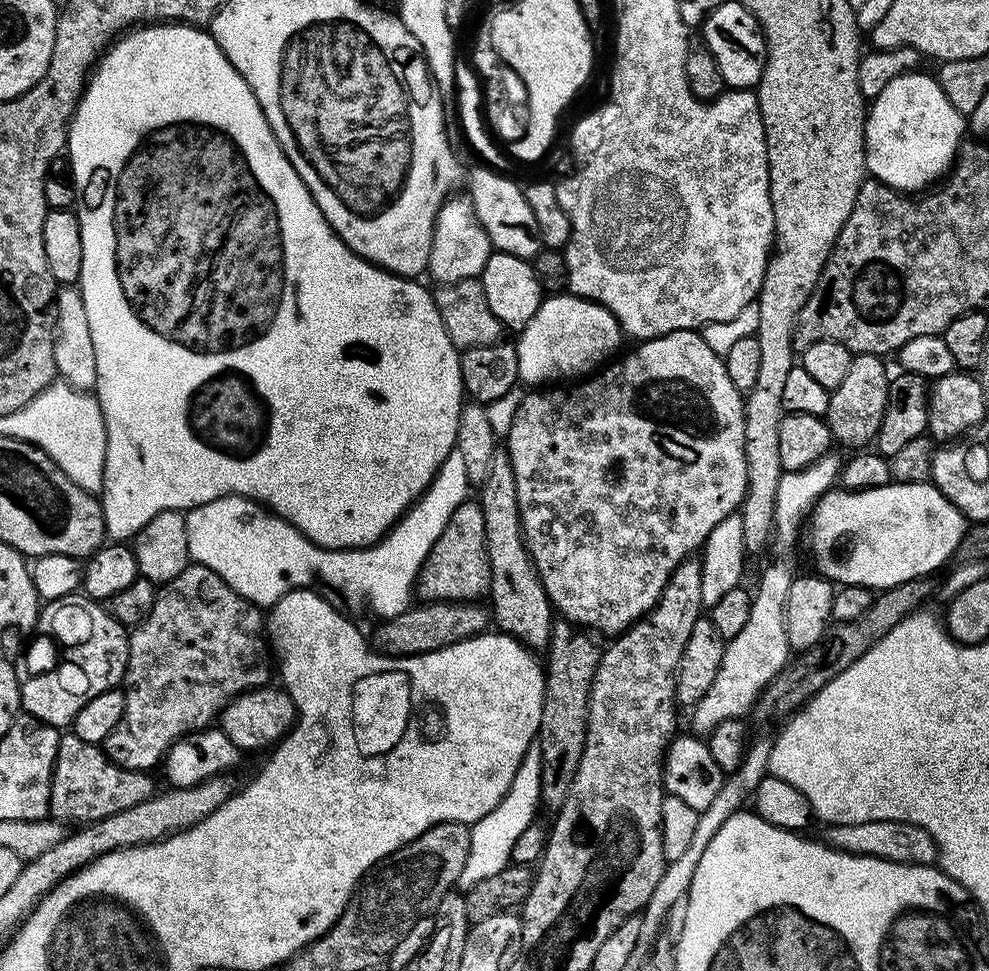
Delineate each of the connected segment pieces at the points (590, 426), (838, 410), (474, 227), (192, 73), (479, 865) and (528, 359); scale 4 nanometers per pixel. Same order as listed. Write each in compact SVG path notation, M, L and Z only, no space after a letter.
M690 328L662 334L653 340L637 343L635 347L625 360L620 360L617 364L609 363L591 378L584 378L567 386L529 391L532 393L521 399L506 437L506 451L514 466L514 486L518 486L518 508L524 527L524 545L532 556L550 604L571 624L591 630L601 637L608 636L607 638L619 636L651 612L674 570L695 553L692 551L696 547L697 551L707 544L708 537L729 519L728 515L741 507L748 486L744 449L745 397L738 390L738 386L730 382L730 374L726 374L722 357L710 350L710 346L706 346L699 331Z
M853 355L845 381L829 393L830 406L827 407L825 420L831 426L831 434L838 444L862 448L875 439L885 414L885 402L888 397L890 378L888 373L886 374L884 363L885 361L876 355Z
M467 195L455 196L445 200L436 215L426 272L436 279L437 285L477 279L494 251L492 240L486 234L480 219L476 217L476 205Z
M161 22L161 23L158 23L158 24L149 24L149 25L147 25L147 26L140 26L140 27L137 27L137 28L136 28L136 29L135 29L135 30L132 30L132 31L129 31L129 32L128 32L128 33L127 33L127 34L124 34L124 35L121 35L121 36L120 36L120 37L119 37L119 39L117 39L117 40L116 40L116 41L115 41L115 43L113 43L113 44L112 44L112 45L111 45L111 47L109 47L109 48L108 48L108 49L107 49L107 51L105 51L105 53L104 53L104 55L103 55L103 56L101 56L101 57L100 57L100 59L99 59L99 61L98 61L98 63L97 63L97 65L96 65L96 67L95 67L95 69L94 69L94 71L93 71L93 72L92 72L92 73L91 73L91 76L90 76L90 79L89 79L89 81L88 81L88 83L87 83L87 85L86 85L86 87L85 87L85 89L84 89L84 95L83 95L83 96L81 96L81 97L80 97L80 99L79 99L79 101L78 101L78 103L77 103L77 106L76 106L76 110L75 110L75 112L73 112L73 113L72 113L72 118L71 118L71 121L70 121L70 123L69 123L69 125L68 125L68 143L67 143L67 145L66 145L66 156L67 156L67 159L68 159L68 160L69 160L69 161L70 161L70 163L71 163L71 165L72 165L72 183L73 183L73 185L74 185L74 193L75 193L75 192L76 192L76 205L74 205L74 208L75 208L75 211L76 211L76 212L77 212L77 213L78 213L78 215L79 215L79 217L80 217L80 233L81 233L81 234L82 234L82 270L81 270L81 271L80 271L80 278L79 278L79 281L78 281L78 287L79 287L79 289L80 289L80 293L81 293L81 294L82 294L82 298L83 298L83 299L84 299L84 301L85 301L85 302L86 302L86 322L90 322L90 338L91 338L91 339L92 339L92 358L93 358L93 361L94 361L94 395L95 395L95 398L96 398L96 400L97 400L97 402L99 402L99 403L100 403L100 406L101 406L101 412L102 412L102 414L103 414L103 415L104 415L104 418L105 418L105 428L106 428L106 434L107 434L107 435L108 435L108 437L107 437L107 438L106 438L106 458L105 458L105 470L104 470L104 485L103 485L103 489L102 489L102 507L103 507L103 510L104 510L104 531L105 531L105 533L106 533L106 536L107 536L107 539L108 539L108 540L109 540L109 541L112 541L112 542L128 542L128 541L131 541L131 540L132 540L132 539L133 539L133 537L135 537L135 535L136 535L136 533L137 533L137 532L140 532L140 531L141 531L141 530L142 530L142 526L146 526L146 522L150 522L150 518L154 518L154 514L158 514L158 513L159 513L159 512L165 512L165 511L166 511L166 510L191 510L191 509L193 509L193 508L197 508L197 507L198 507L198 506L202 506L202 505L203 505L203 504L205 504L205 503L206 503L206 502L214 502L214 501L215 501L215 500L217 500L217 499L218 499L218 498L222 498L222 497L223 497L223 496L230 496L230 495L234 495L234 496L245 496L245 497L246 497L246 499L247 499L247 500L254 500L254 501L256 501L256 503L257 503L257 504L259 504L259 505L261 505L261 506L263 506L263 507L265 507L265 508L267 508L267 509L269 509L269 510L271 510L271 511L273 511L273 512L275 512L275 513L276 513L276 515L278 515L278 516L280 516L280 517L281 517L281 518L283 518L283 519L284 519L284 520L285 520L285 521L286 521L286 523L287 523L287 524L293 524L293 526L294 526L294 527L295 527L295 528L296 528L296 529L297 529L297 530L298 530L298 531L300 531L300 533L302 533L302 535L303 535L303 536L305 536L305 537L306 537L306 538L310 538L310 539L311 539L311 540L313 540L313 542L314 542L314 543L316 543L316 545L317 545L317 546L318 546L318 547L320 547L320 548L369 548L369 546L371 546L371 545L372 545L372 544L376 544L376 543L378 543L378 542L379 542L379 541L380 541L380 539L382 539L382 537L384 537L384 536L387 536L387 535L388 535L388 531L390 531L390 530L391 530L391 528L392 528L392 527L394 527L394 526L395 526L395 524L397 524L397 522L398 522L398 521L400 521L400 517L401 517L401 516L403 516L403 515L404 515L404 513L405 513L405 512L407 512L407 511L408 511L408 509L409 509L409 508L411 508L411 507L412 507L412 505L413 505L413 504L415 504L415 503L416 503L416 501L417 501L417 500L419 500L419 499L420 499L420 497L421 497L421 496L423 496L423 495L425 495L425 493L427 493L427 492L428 492L428 491L429 491L429 489L431 489L431 488L428 488L428 487L430 487L430 486L431 486L431 484L432 484L432 479L434 479L434 478L435 478L435 476L436 476L436 475L438 475L438 474L439 474L439 472L440 472L440 467L442 467L442 466L443 466L443 464L444 464L444 463L446 463L446 462L447 462L447 460L448 460L448 455L450 455L450 454L451 454L451 455L453 455L453 452L454 452L454 449L455 449L455 446L456 446L456 435L457 435L457 434L458 434L458 418L459 418L459 417L460 417L460 409L461 409L461 408L463 408L463 407L464 407L464 405L465 405L465 403L466 403L466 393L465 393L465 390L464 390L464 383L463 383L463 382L462 382L462 378L461 378L461 377L460 377L460 352L459 352L459 351L458 351L458 350L457 350L457 349L456 349L456 347L455 347L455 346L454 346L454 345L452 345L452 343L451 343L451 342L450 342L450 334L446 334L446 326L442 326L442 314L438 314L438 306L437 306L437 305L436 305L436 297L435 297L435 295L433 295L433 293L432 293L432 292L431 292L431 291L429 291L429 292L427 292L427 290L426 290L426 289L424 289L424 288L423 288L423 286L422 286L422 285L420 285L420 284L416 284L416 283L420 283L420 282L417 282L417 281L416 281L416 280L415 280L415 279L412 279L412 278L405 278L405 277L403 277L403 276L395 276L395 275L394 275L394 273L393 273L393 272L387 272L387 271L386 271L386 270L385 270L385 268L380 268L380 267L379 267L379 266L378 266L378 265L376 265L376 264L372 264L372 263L371 263L371 262L369 262L369 261L368 261L368 260L363 260L363 259L362 259L362 257L361 257L361 256L359 256L359 255L358 255L358 254L354 254L354 250L350 250L350 249L349 249L349 248L348 248L348 247L347 247L347 246L346 246L346 242L342 242L342 238L338 238L338 234L337 234L337 233L336 233L336 232L335 232L335 231L334 231L334 229L333 229L333 228L332 228L332 227L331 227L331 226L330 226L330 222L326 222L326 218L325 218L325 217L324 217L324 215L323 215L323 214L322 214L322 210L318 210L318 206L317 206L317 205L316 205L316 203L315 203L315 202L314 202L314 198L313 198L313 197L312 197L312 195L311 195L311 194L310 194L310 190L306 190L306 186L305 186L305 185L304 185L304 183L303 183L303 182L302 182L302 178L298 178L298 174L297 174L297 173L296 173L296 171L295 171L295 170L294 170L294 166L293 166L293 165L292 165L292 163L291 163L291 162L290 162L290 161L288 161L288 160L287 160L287 158L286 158L286 157L284 157L284 151L283 151L283 150L282 150L282 146L281 146L281 145L280 145L280 143L279 143L279 142L278 142L278 138L274 138L274 130L270 130L270 122L266 122L266 114L262 114L262 106L258 106L258 98L254 98L254 94L253 94L253 93L252 93L252 91L251 91L251 90L250 90L250 86L249 86L249 85L248 85L248 84L247 84L247 82L246 82L246 81L244 81L244 79L243 79L243 78L242 78L242 74L238 74L238 70L234 70L234 66L233 66L233 65L232 65L232 64L231 64L231 62L230 62L230 61L229 61L229 60L228 60L228 59L227 59L227 58L226 58L226 54L222 54L222 50L221 50L221 49L220 49L220 48L219 48L219 47L218 47L218 45L216 45L216 40L215 40L215 39L214 39L214 38L213 38L213 37L212 37L212 35L211 35L211 34L209 34L209 33L208 33L208 32L207 32L207 31L205 31L205 29L204 29L204 28L203 28L203 27L200 27L200 26L193 26L193 25L191 25L191 24L178 24L178 23L175 23L175 22Z
M533 746L522 758L518 774L514 774L514 782L510 782L510 790L506 790L502 802L498 802L498 806L494 806L494 810L490 810L486 818L471 825L468 856L466 852L458 868L458 884L461 889L473 888L475 884L482 882L482 878L491 878L512 863L514 844L522 835L522 830L529 828L537 819L536 808L540 807L540 749Z
M552 294L545 298L538 306L538 314L530 318L530 322L519 333L519 336L520 340L515 341L518 374L523 383L532 384L528 386L548 386L553 382L568 382L573 378L583 377L599 369L609 359L607 356L619 346L620 340L622 341L620 323L616 321L610 310L606 310L606 306L571 294Z

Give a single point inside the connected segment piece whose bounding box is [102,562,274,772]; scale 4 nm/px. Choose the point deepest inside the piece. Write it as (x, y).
(202, 644)

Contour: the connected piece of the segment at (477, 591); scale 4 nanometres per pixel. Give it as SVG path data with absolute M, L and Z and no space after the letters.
M461 499L458 510L450 514L450 522L446 522L446 530L438 534L438 542L426 554L426 562L420 567L420 573L416 579L415 595L421 601L433 600L466 600L480 602L489 595L491 590L490 558L486 550L486 518L482 518L482 510L475 499Z

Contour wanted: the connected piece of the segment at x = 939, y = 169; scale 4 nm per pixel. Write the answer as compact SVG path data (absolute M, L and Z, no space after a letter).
M924 70L902 74L894 78L894 82L889 82L867 109L864 122L864 166L867 175L899 192L919 193L929 187L927 184L931 180L939 181L951 169L965 135L964 128L966 132L966 117L950 106L950 98L942 94L942 86L935 75L927 76Z

